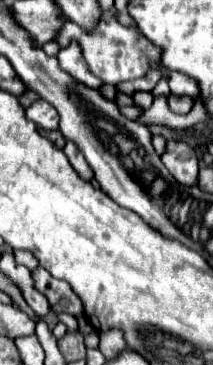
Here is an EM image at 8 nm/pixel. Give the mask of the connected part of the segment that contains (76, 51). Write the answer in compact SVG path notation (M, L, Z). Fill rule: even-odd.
M72 42L72 46L58 52L58 64L76 82L80 82L84 86L92 86L92 88L102 86L102 82L98 82L98 78L92 78L92 74L88 70L88 64L84 62L84 58L80 54L80 46L76 46L76 42Z

